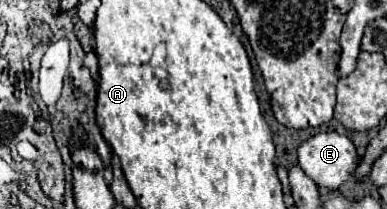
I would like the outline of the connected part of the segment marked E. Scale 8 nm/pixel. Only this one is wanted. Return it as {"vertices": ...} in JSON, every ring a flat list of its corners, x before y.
{"vertices":[[319,132,309,136,297,146,297,166,319,186,327,190,337,190,345,180,353,176,353,166,357,160,357,150,347,136,337,132]]}

